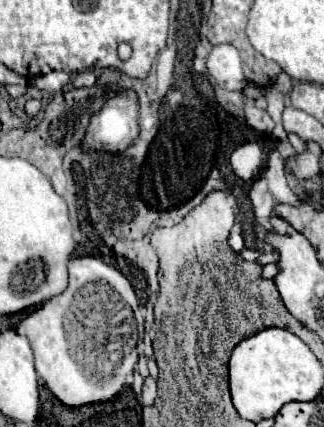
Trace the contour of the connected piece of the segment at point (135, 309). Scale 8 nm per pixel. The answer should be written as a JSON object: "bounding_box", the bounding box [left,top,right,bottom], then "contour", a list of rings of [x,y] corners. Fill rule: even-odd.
{"bounding_box":[17,256,143,408],"contour":[[[83,256],[83,258],[73,258],[69,262],[67,290],[59,296],[53,296],[51,300],[41,304],[37,310],[33,310],[25,320],[21,320],[21,324],[17,326],[17,334],[23,334],[29,338],[31,348],[35,352],[35,370],[45,380],[47,388],[59,398],[63,406],[79,408],[87,404],[113,402],[127,386],[131,386],[133,370],[141,354],[139,350],[139,342],[143,334],[141,316],[143,316],[141,302],[131,282],[117,268],[105,264],[101,258]],[[95,282],[103,282],[103,286],[107,286],[109,316],[107,316],[107,334],[105,334],[105,358],[99,358],[97,364],[89,366],[89,374],[85,374],[69,354],[69,346],[63,330],[63,318],[71,306],[73,296],[87,284],[95,284]]]}

